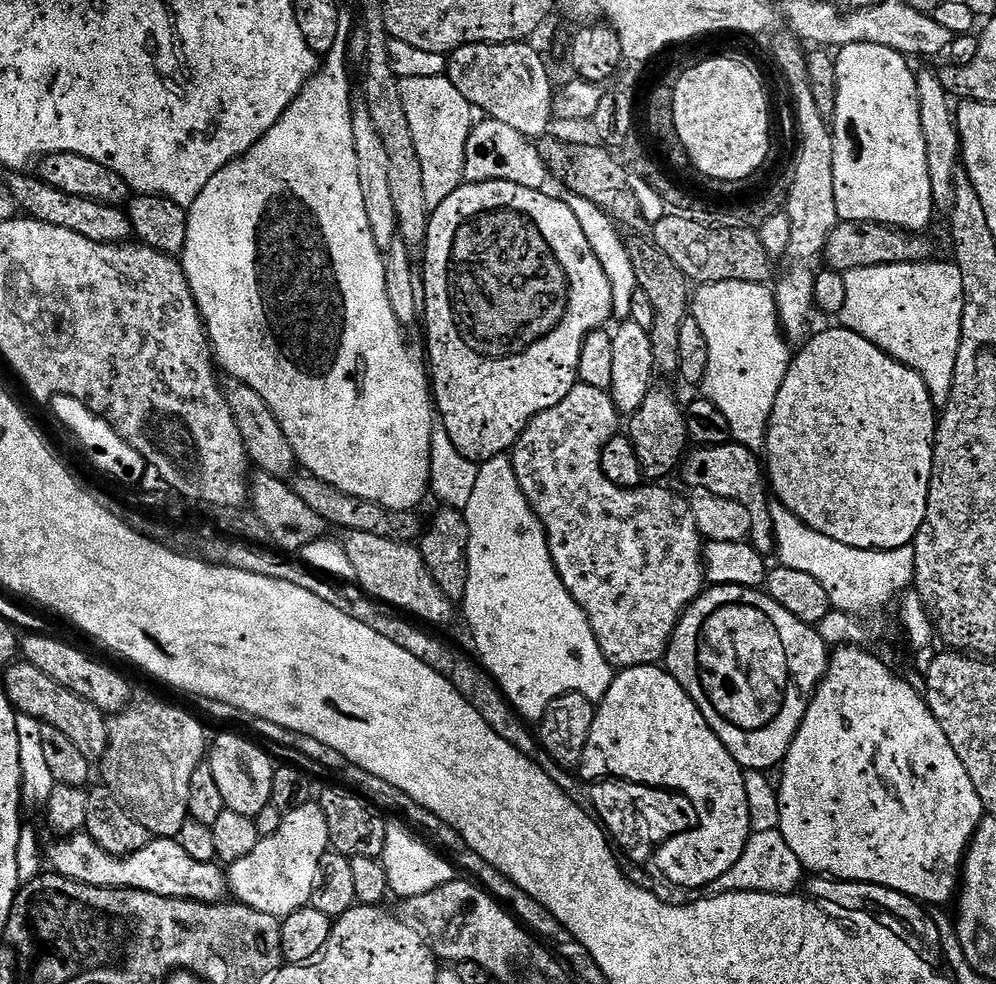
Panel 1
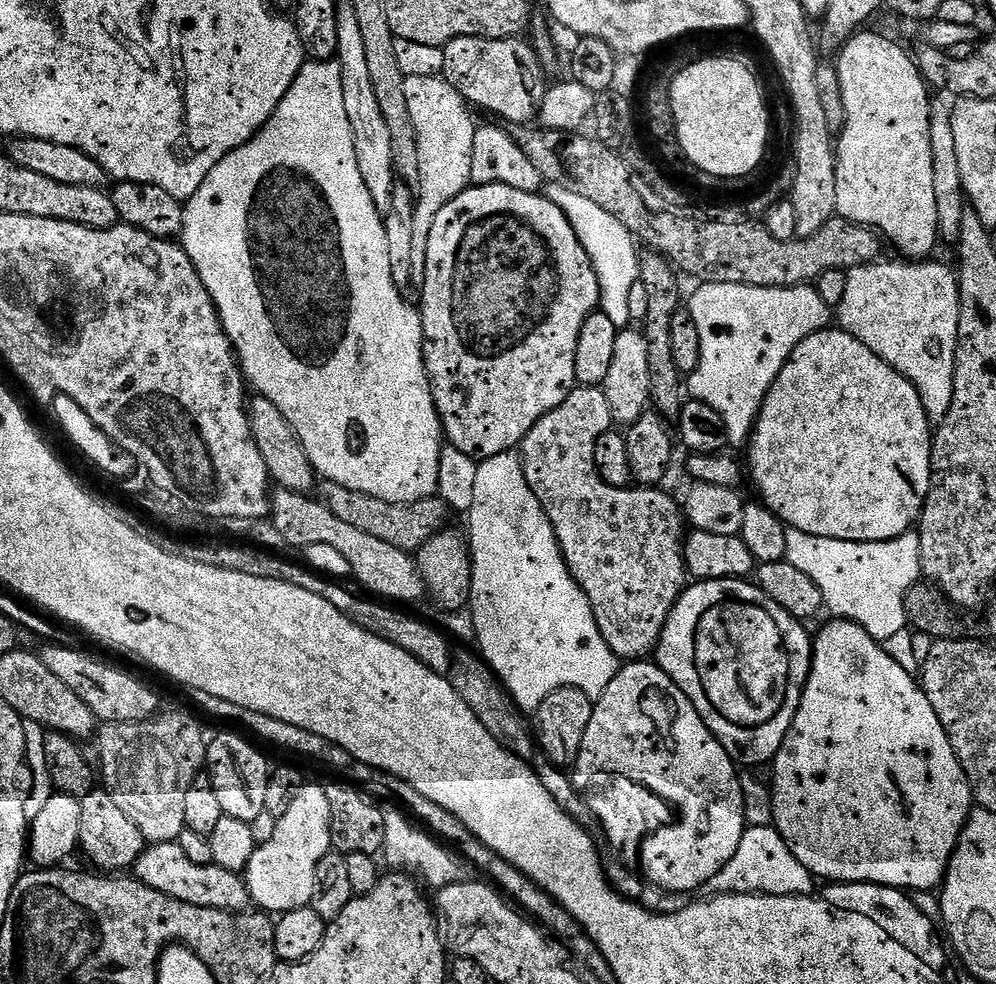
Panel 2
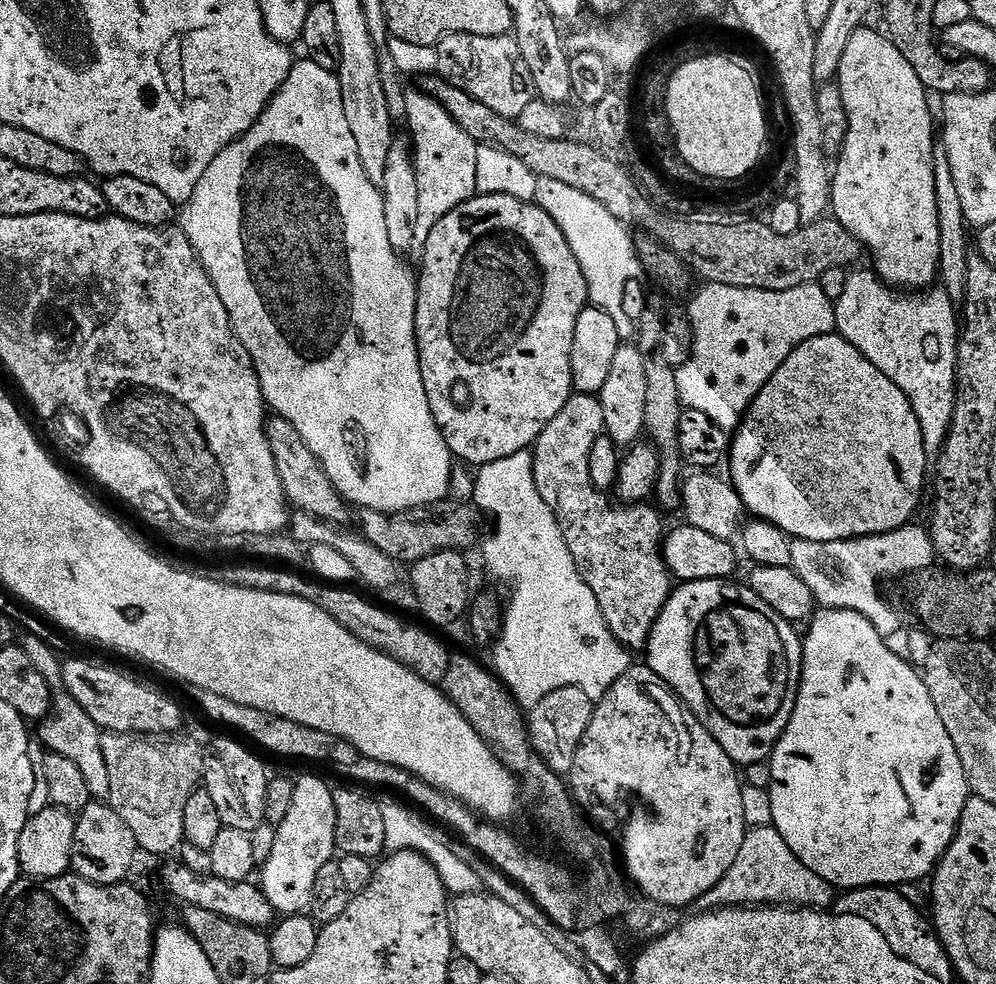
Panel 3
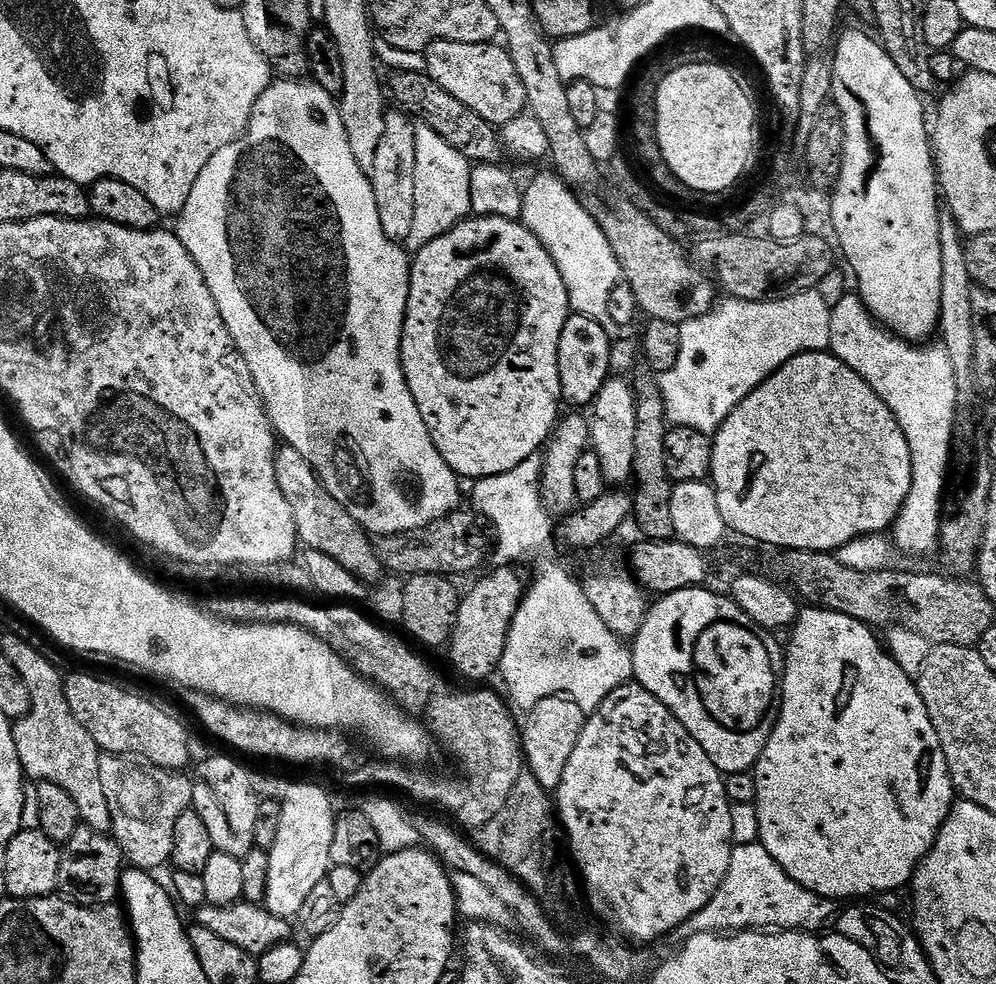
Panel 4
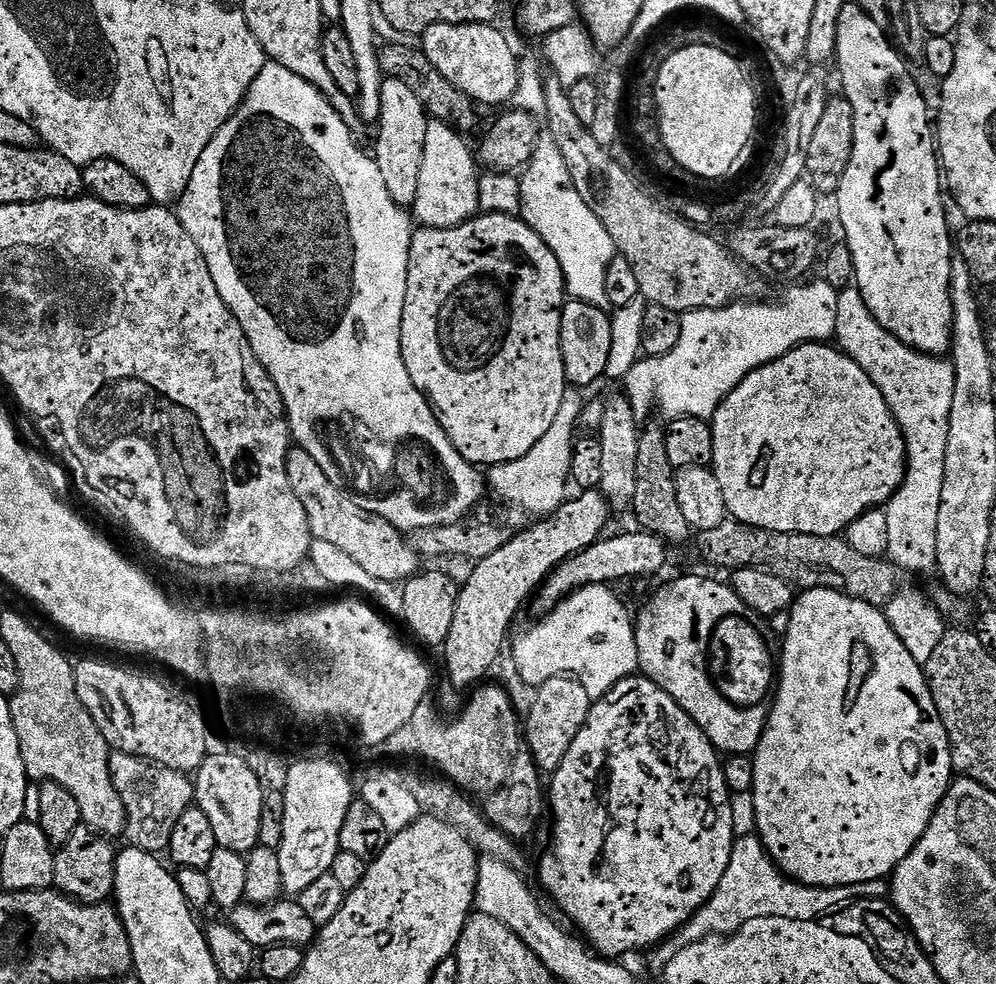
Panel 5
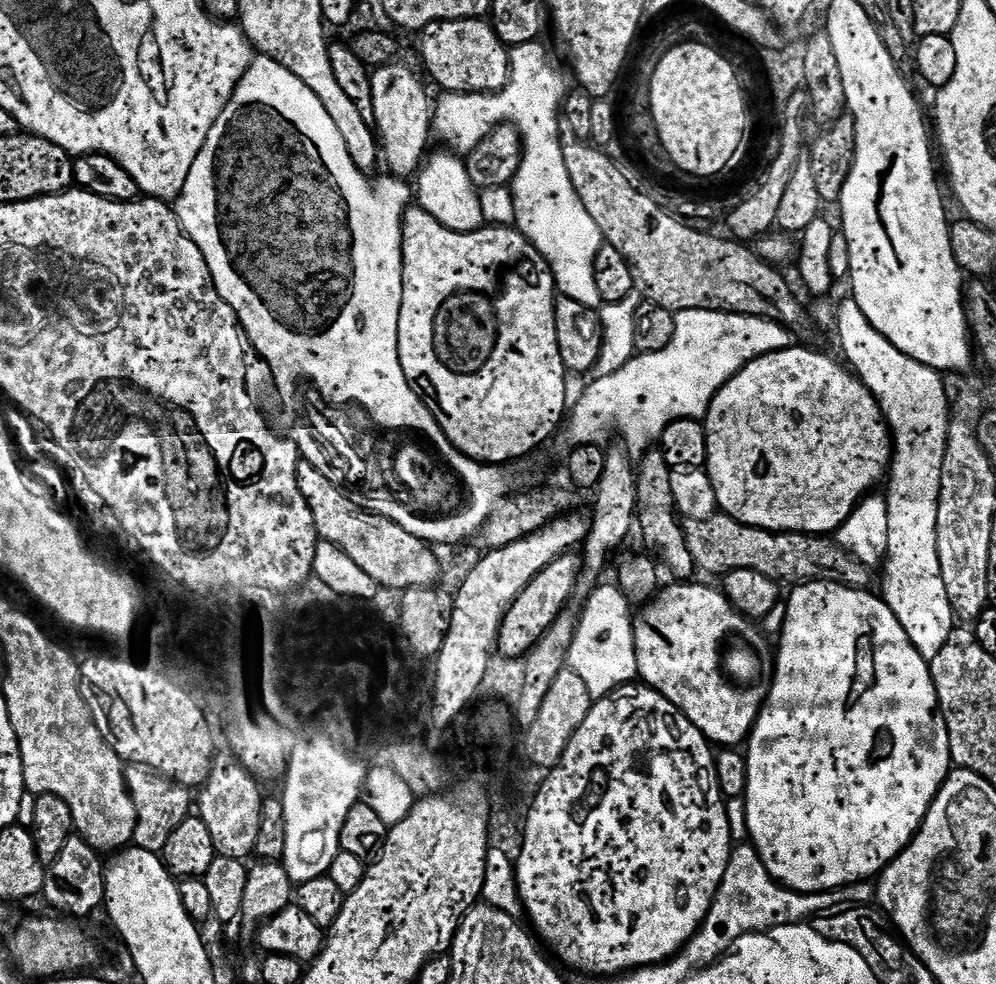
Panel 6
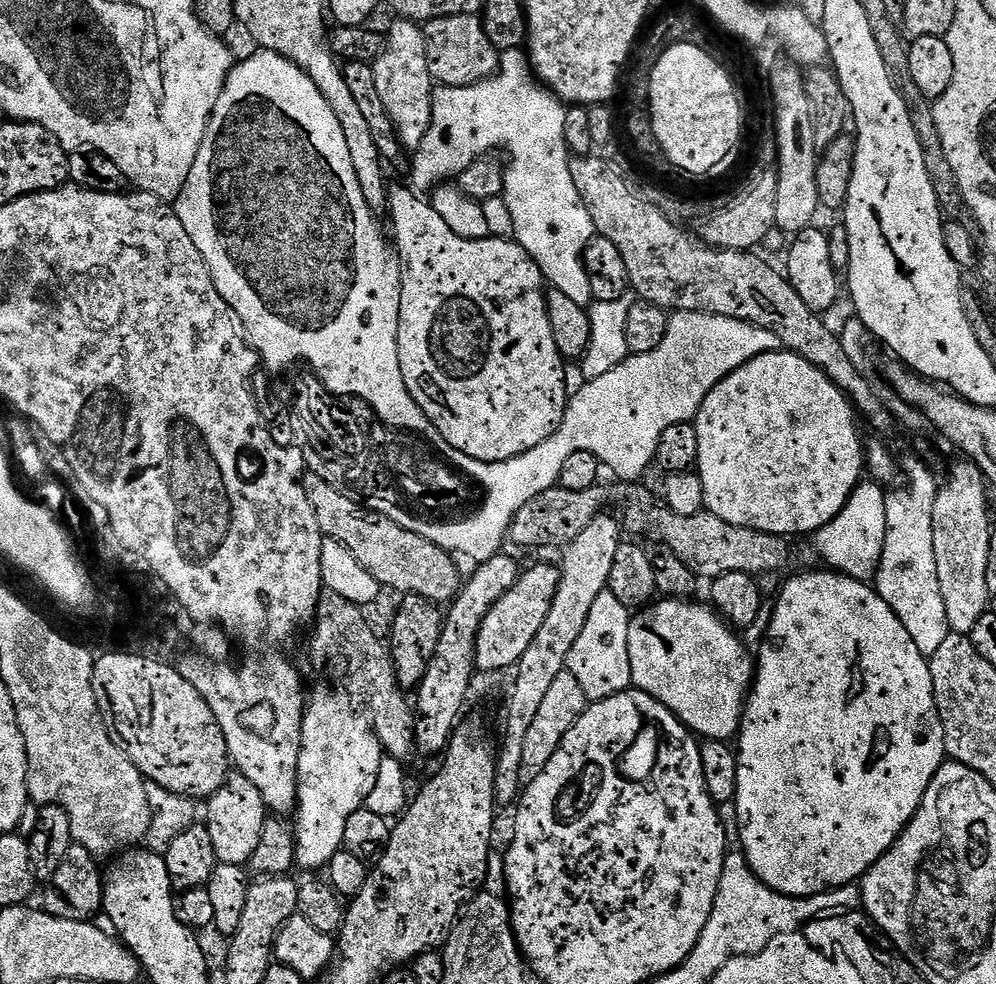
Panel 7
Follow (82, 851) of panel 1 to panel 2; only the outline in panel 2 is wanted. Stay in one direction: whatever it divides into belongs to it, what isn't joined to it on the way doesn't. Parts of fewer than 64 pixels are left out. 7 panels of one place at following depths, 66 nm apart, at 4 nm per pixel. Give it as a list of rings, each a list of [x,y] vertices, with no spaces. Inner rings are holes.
[[[176,842],[151,845],[136,861],[134,876],[146,886],[166,894],[172,900],[181,900],[190,906],[244,914],[252,904],[252,896],[248,893],[248,884],[244,881],[243,875],[222,870],[213,863],[198,865],[190,862]]]

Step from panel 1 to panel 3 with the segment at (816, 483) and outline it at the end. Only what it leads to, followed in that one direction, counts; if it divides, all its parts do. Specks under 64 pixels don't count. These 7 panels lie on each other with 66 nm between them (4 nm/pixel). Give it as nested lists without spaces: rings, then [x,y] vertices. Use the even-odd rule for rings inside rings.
[[[839,334],[830,336],[815,336],[802,342],[789,354],[786,362],[778,366],[778,370],[762,386],[760,393],[744,414],[740,427],[736,429],[730,440],[730,458],[732,456],[732,476],[730,483],[736,489],[740,503],[757,520],[773,524],[793,541],[818,543],[852,540],[860,536],[884,535],[907,525],[916,507],[920,504],[920,495],[924,492],[924,474],[930,470],[930,453],[924,448],[922,426],[918,426],[918,418],[902,390],[871,364],[846,338]]]

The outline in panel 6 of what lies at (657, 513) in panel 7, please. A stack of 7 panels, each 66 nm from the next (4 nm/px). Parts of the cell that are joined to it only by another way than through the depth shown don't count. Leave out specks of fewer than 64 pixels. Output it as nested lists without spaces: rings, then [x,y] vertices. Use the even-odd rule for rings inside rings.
[[[718,512],[708,519],[684,520],[687,549],[697,569],[703,573],[723,576],[736,569],[754,569],[768,578],[788,586],[812,580],[834,581],[852,588],[867,589],[871,584],[871,569],[858,562],[833,539],[813,533],[772,532],[760,527],[746,526]]]

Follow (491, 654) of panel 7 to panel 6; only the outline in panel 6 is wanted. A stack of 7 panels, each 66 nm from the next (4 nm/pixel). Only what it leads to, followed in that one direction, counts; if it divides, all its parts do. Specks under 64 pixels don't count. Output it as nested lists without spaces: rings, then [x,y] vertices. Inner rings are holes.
[[[564,553],[530,580],[530,585],[515,599],[499,628],[497,651],[501,657],[521,659],[529,654],[567,607],[566,602],[571,601],[582,569],[583,561],[577,553]]]

